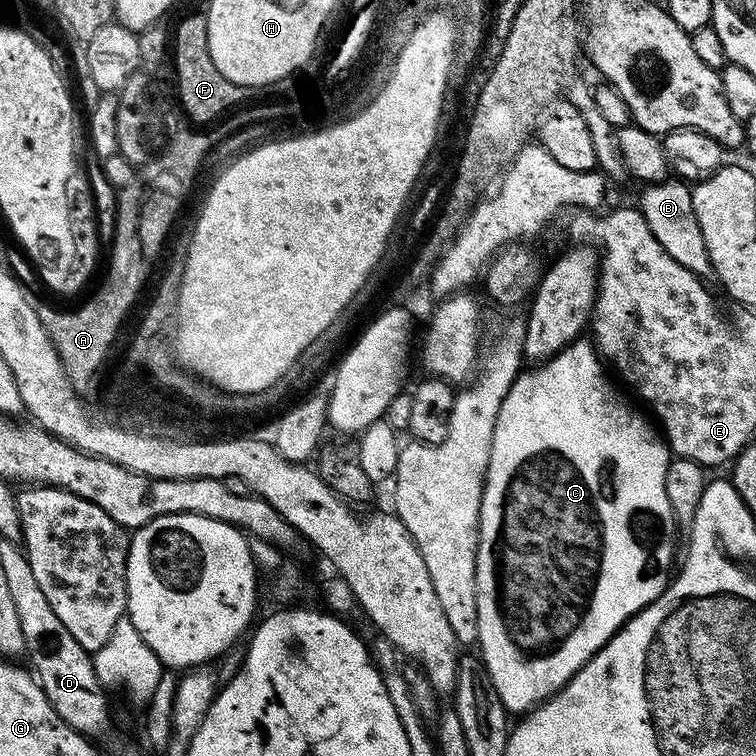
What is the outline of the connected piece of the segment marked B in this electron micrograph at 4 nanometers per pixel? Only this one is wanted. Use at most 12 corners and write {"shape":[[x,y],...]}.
{"shape":[[670,178],[640,196],[647,235],[696,276],[713,275],[691,187]]}

